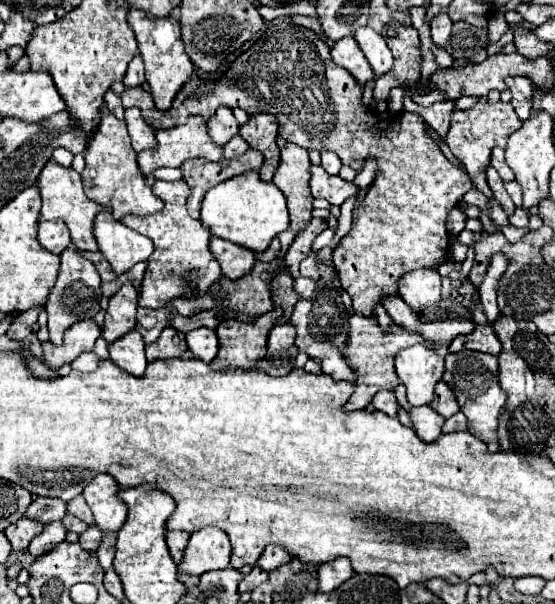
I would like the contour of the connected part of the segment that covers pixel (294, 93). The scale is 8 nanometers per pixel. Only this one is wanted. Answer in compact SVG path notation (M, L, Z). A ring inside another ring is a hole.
M281 19L273 21L271 25L273 25L273 27L269 27L269 29L277 29L277 31L273 31L273 33L267 31L261 39L257 39L257 41L253 43L253 47L251 47L247 53L243 53L243 55L229 67L227 73L215 75L215 77L217 77L215 81L203 81L203 79L199 79L199 77L205 77L205 75L201 75L201 73L197 71L195 77L193 77L193 81L185 83L183 89L177 93L177 97L175 97L175 101L173 101L173 107L171 107L169 111L165 111L165 113L159 115L159 109L157 109L157 117L153 117L153 119L145 117L145 121L147 121L153 129L167 129L167 127L177 127L177 125L185 123L189 115L201 115L201 117L205 117L205 119L211 119L211 117L215 115L215 111L217 111L219 105L229 105L231 109L241 107L241 109L245 109L249 115L273 113L273 115L277 117L277 123L279 123L279 129L281 129L281 137L283 137L283 139L287 139L287 141L291 141L291 143L295 143L295 145L299 145L299 147L303 147L303 149L307 149L307 151L311 151L311 147L315 147L317 151L333 151L333 153L337 153L337 157L341 159L343 165L347 165L347 167L351 167L351 169L355 169L355 171L361 171L361 169L363 169L363 163L365 163L367 159L375 159L375 161L377 161L377 175L375 175L375 179L373 179L373 183L371 183L367 195L357 203L357 207L355 207L355 211L353 211L353 229L351 229L351 231L341 239L341 243L333 249L333 263L335 263L335 267L337 267L337 271L339 271L341 287L351 295L355 313L369 317L369 315L373 315L373 307L375 307L383 297L397 293L397 281L399 281L401 275L405 275L405 273L413 271L413 269L421 269L421 267L431 267L431 269L435 269L437 263L447 255L447 249L449 249L449 233L447 233L447 229L445 229L447 213L463 199L463 195L465 195L473 185L471 185L469 177L467 177L461 169L453 167L453 165L445 159L445 155L441 153L439 145L437 145L437 143L431 139L431 135L427 133L427 123L425 123L425 119L423 119L421 115L403 111L403 113L397 113L397 117L391 117L391 115L379 115L379 113L375 113L371 107L365 107L363 101L361 101L361 99L363 99L363 97L361 97L363 87L357 85L357 81L353 81L353 75L351 75L349 71L345 71L345 69L333 65L333 61L331 61L331 57L329 57L329 45L327 45L327 41L319 39L311 29L305 29L305 27L299 27L299 25L293 25L293 23L285 23L285 21L281 21Z

